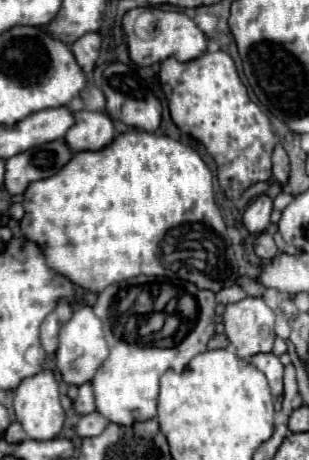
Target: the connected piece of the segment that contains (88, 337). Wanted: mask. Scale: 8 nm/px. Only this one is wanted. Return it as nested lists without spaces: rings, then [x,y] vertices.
[[[91,306],[77,308],[73,312],[71,320],[61,328],[59,348],[55,352],[55,366],[61,372],[63,380],[67,384],[75,384],[75,386],[81,386],[81,384],[93,380],[93,374],[99,370],[101,362],[105,362],[107,356],[109,356],[109,348],[105,342],[101,320],[95,316]]]

